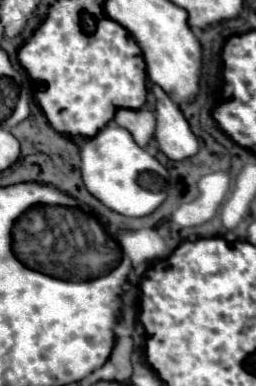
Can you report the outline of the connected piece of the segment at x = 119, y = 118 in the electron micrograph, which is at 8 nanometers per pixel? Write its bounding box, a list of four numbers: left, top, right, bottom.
[114,108,154,146]

